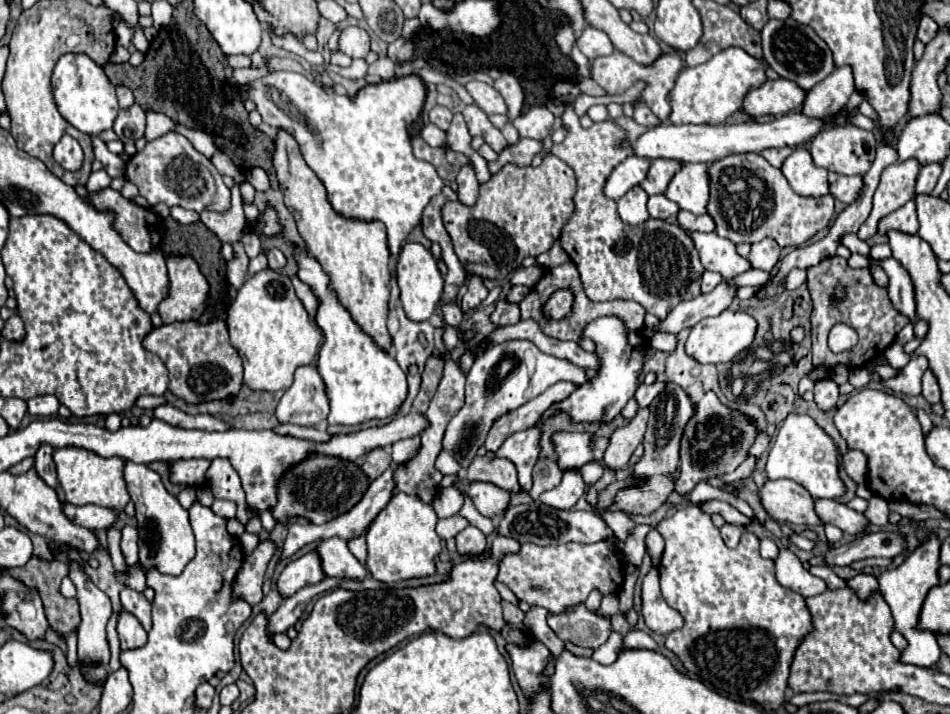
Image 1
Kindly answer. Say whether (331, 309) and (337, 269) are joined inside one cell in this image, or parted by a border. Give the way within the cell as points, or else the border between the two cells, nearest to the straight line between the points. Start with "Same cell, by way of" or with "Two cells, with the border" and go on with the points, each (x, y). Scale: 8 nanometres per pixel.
Two cells, with the border (306, 251), (322, 266), (324, 273), (329, 277), (330, 289), (333, 289), (334, 293), (336, 293), (340, 305), (350, 313), (352, 321), (364, 332)

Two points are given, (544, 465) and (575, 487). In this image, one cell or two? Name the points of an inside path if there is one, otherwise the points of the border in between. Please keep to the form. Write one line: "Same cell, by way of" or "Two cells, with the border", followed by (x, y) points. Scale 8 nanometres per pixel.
Two cells, with the border (539, 500), (540, 495), (544, 493), (544, 491), (554, 489), (554, 487), (557, 487), (562, 482), (563, 472)

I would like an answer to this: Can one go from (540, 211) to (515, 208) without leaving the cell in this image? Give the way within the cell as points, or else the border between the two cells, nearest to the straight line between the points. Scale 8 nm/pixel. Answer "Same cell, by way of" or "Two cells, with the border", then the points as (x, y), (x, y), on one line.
Same cell, by way of (527, 209)

